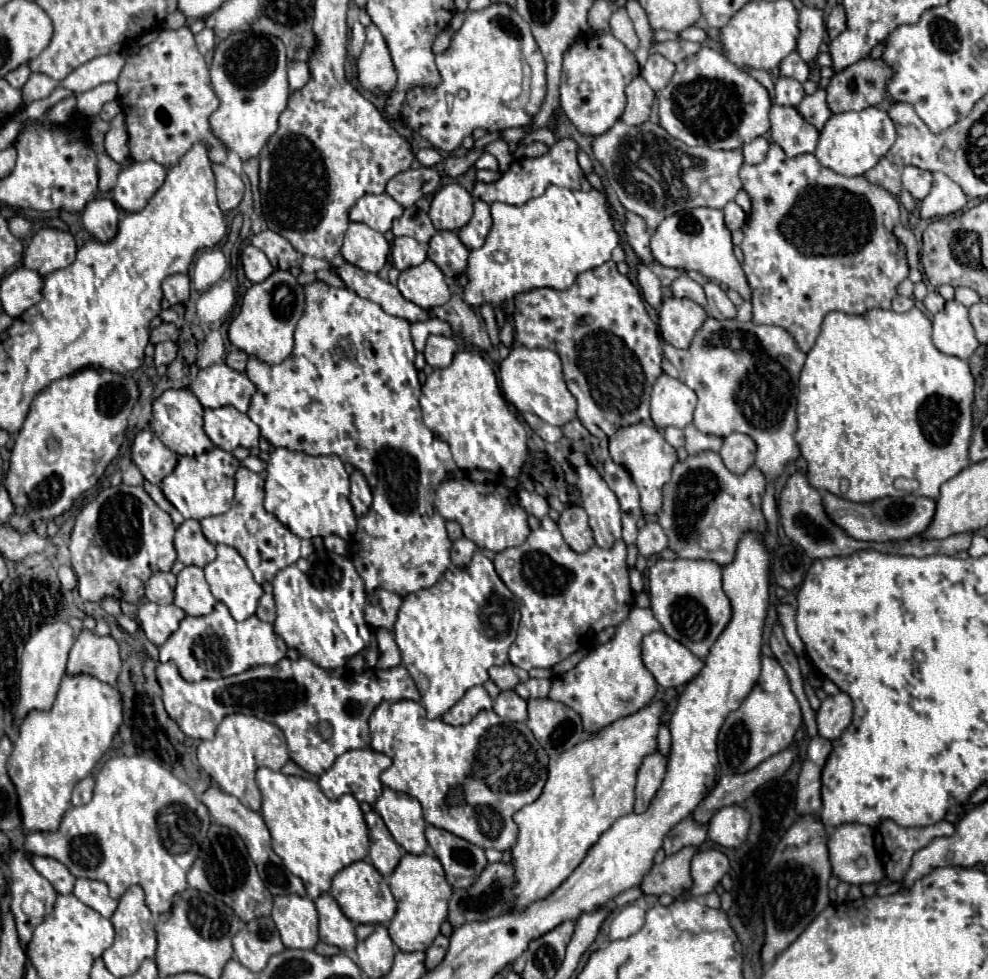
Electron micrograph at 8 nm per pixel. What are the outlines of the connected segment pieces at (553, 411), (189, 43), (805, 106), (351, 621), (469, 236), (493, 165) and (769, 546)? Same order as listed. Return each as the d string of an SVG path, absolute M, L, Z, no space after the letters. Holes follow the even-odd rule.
M523 345L513 347L509 357L501 361L501 387L507 399L521 411L521 413L535 413L545 423L563 427L565 423L577 419L577 401L567 389L561 371L561 359L557 353L549 349L527 349Z
M189 27L163 29L153 43L131 55L117 79L117 87L129 131L131 159L153 159L171 169L193 143L203 143L211 163L225 163L227 151L209 129L209 117L219 107L219 99L209 85L209 67L197 51Z
M821 87L813 95L805 95L805 99L797 105L797 111L807 123L811 123L819 131L823 129L825 121L831 117L831 111L825 101L825 91Z
M289 565L275 575L273 597L277 607L277 619L273 623L275 633L287 647L297 649L303 657L325 670L345 666L350 657L370 643L371 630L364 620L367 594L358 573L347 575L347 583L315 587L307 573L297 569L297 565ZM363 629L366 633L359 633Z
M475 201L475 213L471 217L471 221L459 229L459 239L467 249L479 249L485 243L485 237L491 229L491 213L489 213L489 205L483 201Z
M483 153L483 155L477 159L475 167L479 167L479 169L491 169L491 171L499 171L499 161L497 161L497 159L495 159L491 153Z
M709 315L701 329L697 329L691 345L687 349L675 349L673 345L661 341L663 357L669 359L677 371L679 379L691 387L697 393L697 407L693 415L693 425L701 433L725 437L733 431L749 435L757 445L757 467L767 477L767 491L763 495L763 515L767 519L767 537L765 537L765 549L773 551L777 543L777 505L775 505L775 489L773 479L783 473L783 467L787 461L793 461L799 457L799 449L795 445L795 405L797 405L797 381L801 367L805 363L805 355L797 349L793 337L781 329L781 327L769 327L769 325L755 325L755 323L741 323L737 319L715 319Z

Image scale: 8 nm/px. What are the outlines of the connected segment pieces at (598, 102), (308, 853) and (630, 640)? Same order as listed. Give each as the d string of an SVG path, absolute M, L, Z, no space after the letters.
M601 33L601 35L581 35L569 51L563 55L563 69L561 69L561 85L559 85L559 107L567 115L567 119L585 135L597 137L605 133L623 113L625 109L625 87L639 75L639 63L635 55L621 43L617 41L611 33Z
M259 767L255 779L263 795L261 815L271 833L273 851L283 859L285 867L303 881L307 897L317 899L327 893L335 873L351 863L367 859L367 825L353 795L343 795L341 799L331 801L323 795L315 781L283 775L267 767Z
M633 607L629 619L615 629L615 635L609 643L595 647L585 659L579 661L577 667L553 679L549 697L573 707L573 711L581 715L587 733L595 733L609 723L639 711L653 699L657 691L657 683L641 659L643 637L657 629L661 629L661 625L649 607Z

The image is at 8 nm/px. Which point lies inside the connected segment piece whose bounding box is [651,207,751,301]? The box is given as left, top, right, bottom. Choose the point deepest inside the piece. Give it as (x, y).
(696, 240)

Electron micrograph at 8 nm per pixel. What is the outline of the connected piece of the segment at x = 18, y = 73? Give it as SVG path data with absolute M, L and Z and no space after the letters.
M25 63L25 65L19 65L17 69L9 71L5 79L7 79L13 87L23 87L23 85L25 85L25 81L29 79L29 75L31 75L31 69L29 69L29 65Z

